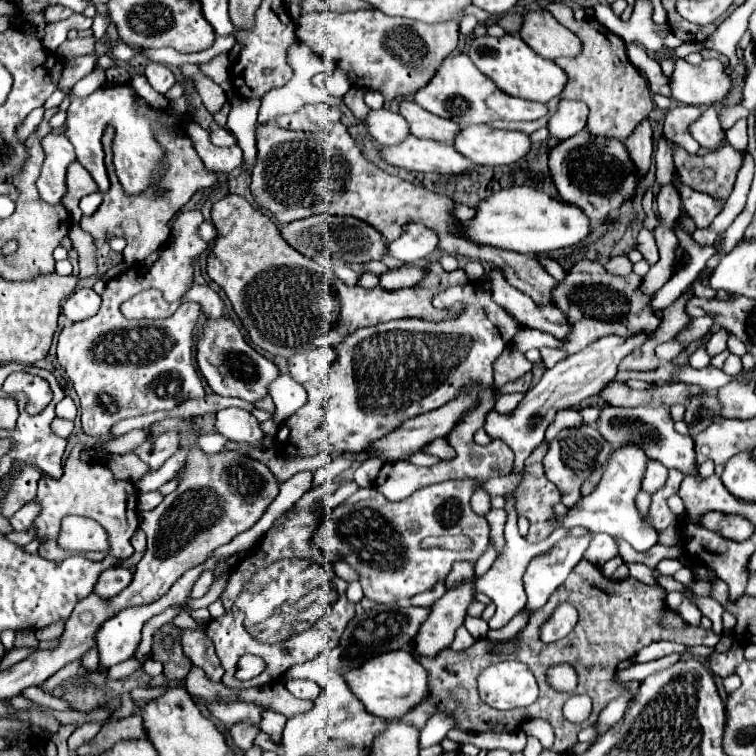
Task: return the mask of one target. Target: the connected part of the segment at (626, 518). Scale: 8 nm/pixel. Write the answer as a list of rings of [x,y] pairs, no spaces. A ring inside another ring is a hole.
[[[638,447],[616,449],[604,469],[604,475],[602,475],[598,487],[590,495],[582,497],[568,511],[566,517],[558,515],[558,523],[562,527],[570,527],[570,529],[576,525],[582,525],[594,533],[608,533],[614,539],[628,541],[636,551],[648,551],[650,547],[654,547],[658,543],[658,531],[654,531],[654,527],[650,527],[648,519],[636,507],[636,495],[642,489],[646,463],[648,463],[648,459],[646,459],[646,455],[642,455],[642,451],[638,451]]]

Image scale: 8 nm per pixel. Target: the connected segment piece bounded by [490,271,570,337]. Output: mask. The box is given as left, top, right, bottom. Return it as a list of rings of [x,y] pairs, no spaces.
[[[492,271],[492,293],[494,301],[522,327],[534,327],[540,331],[546,331],[554,337],[566,337],[570,331],[570,321],[558,307],[538,307],[528,295],[514,289],[506,279],[502,271]]]

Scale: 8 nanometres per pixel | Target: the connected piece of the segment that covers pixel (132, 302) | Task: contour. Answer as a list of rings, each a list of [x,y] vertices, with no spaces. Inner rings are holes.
[[[158,289],[140,291],[126,303],[122,303],[120,311],[126,319],[164,319],[176,311],[180,301],[168,303]]]

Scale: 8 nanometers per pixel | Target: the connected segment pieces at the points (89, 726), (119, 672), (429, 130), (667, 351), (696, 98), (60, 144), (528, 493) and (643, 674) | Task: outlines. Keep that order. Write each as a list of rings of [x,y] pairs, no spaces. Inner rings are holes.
[[[84,723],[84,725],[80,725],[72,735],[70,735],[70,739],[68,739],[68,747],[70,747],[70,751],[74,753],[74,749],[76,747],[80,747],[82,743],[86,743],[86,741],[90,741],[98,731],[100,731],[100,723]]]
[[[128,659],[128,661],[120,663],[120,665],[110,667],[110,669],[106,671],[106,677],[108,677],[108,679],[122,679],[122,677],[128,677],[132,671],[136,671],[138,667],[140,667],[140,661]]]
[[[402,99],[398,103],[398,111],[408,121],[410,133],[420,137],[420,139],[432,139],[432,141],[452,143],[456,133],[460,131],[458,123],[428,113],[426,109],[418,107],[412,99]]]
[[[672,341],[660,343],[660,345],[656,347],[656,355],[658,355],[658,359],[662,359],[662,361],[672,361],[680,351],[684,351],[684,345],[682,345],[682,343],[672,343]]]
[[[684,59],[674,63],[670,77],[670,97],[688,105],[712,105],[722,103],[730,89],[730,77],[726,67],[718,59],[690,65]]]
[[[51,132],[41,143],[46,156],[38,179],[38,193],[46,203],[58,203],[66,191],[66,169],[76,154],[64,134]]]
[[[542,443],[538,449],[534,449],[534,453],[526,459],[524,465],[524,481],[520,483],[520,487],[514,491],[514,509],[518,511],[518,515],[526,517],[530,521],[530,531],[526,535],[526,539],[530,543],[540,543],[542,539],[548,539],[550,533],[556,529],[556,513],[554,513],[554,505],[560,503],[560,491],[558,487],[554,487],[554,483],[550,483],[544,475],[544,467],[542,467],[542,459],[546,455],[548,447]]]
[[[674,653],[674,655],[668,655],[668,657],[662,657],[662,659],[656,659],[656,661],[648,661],[648,663],[636,663],[634,667],[626,669],[626,671],[618,671],[618,679],[620,681],[632,681],[632,679],[646,679],[648,675],[652,675],[654,671],[662,671],[666,667],[672,667],[676,661],[680,661],[680,655]]]

